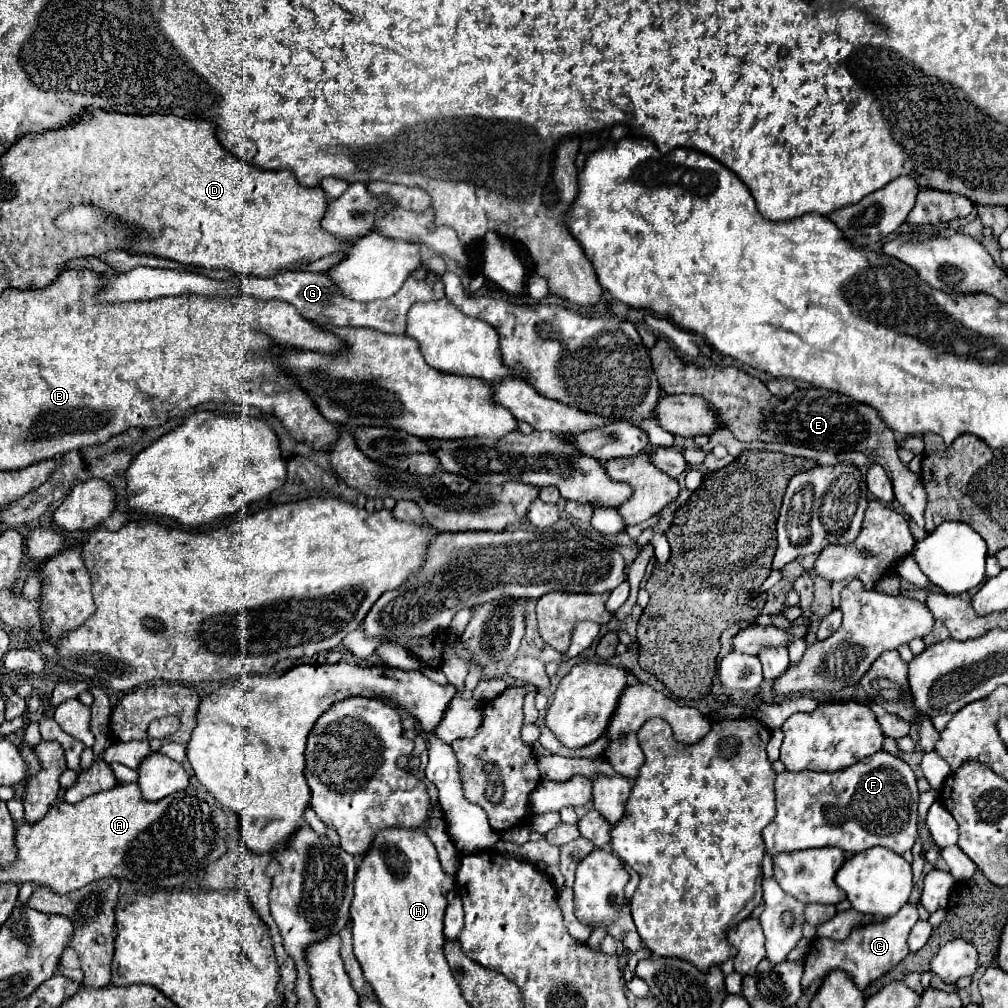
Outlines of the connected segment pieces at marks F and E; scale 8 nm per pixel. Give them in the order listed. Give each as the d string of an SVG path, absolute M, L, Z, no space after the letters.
M886 751L832 773L784 771L776 777L776 817L762 833L766 851L772 857L780 851L814 847L840 847L860 853L882 845L902 855L914 847L918 835L918 795L910 765Z
M660 339L652 351L650 351L650 359L652 359L652 367L654 367L654 373L658 377L658 383L660 387L668 393L668 395L680 395L680 393L686 393L686 395L698 395L702 397L708 407L712 407L720 419L722 419L722 425L726 429L730 429L734 433L734 437L738 441L776 441L776 443L792 443L792 445L804 445L804 447L810 447L810 449L818 449L818 451L836 451L836 453L846 453L846 451L862 451L866 453L868 457L872 457L874 463L880 463L888 477L892 479L892 485L894 485L894 493L896 493L896 499L898 503L904 507L906 515L920 527L920 529L926 529L926 521L924 521L924 509L926 509L926 503L928 503L928 495L926 495L926 489L924 489L924 483L918 479L918 475L914 475L898 457L898 443L896 443L896 437L894 433L888 429L888 425L878 417L878 413L870 407L870 405L864 405L864 403L858 403L846 395L840 395L840 393L834 393L834 391L828 391L828 389L816 389L816 387L810 387L810 389L800 389L796 393L792 393L790 397L784 397L784 399L778 399L776 395L772 395L768 389L752 389L752 381L758 381L758 377L752 377L748 373L744 373L742 369L738 367L698 367L694 363L686 363L682 361L676 351L672 349L670 343L666 343L666 339Z

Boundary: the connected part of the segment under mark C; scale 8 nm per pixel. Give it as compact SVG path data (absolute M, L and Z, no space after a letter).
M906 903L896 915L888 917L882 923L868 923L868 925L860 925L860 927L852 929L852 933L844 941L814 939L812 949L806 955L806 963L804 963L802 989L806 991L808 985L816 977L824 977L834 969L848 973L860 989L866 989L872 981L876 981L878 977L882 977L884 973L894 969L910 953L906 939L916 921L918 921L918 909L910 903Z

